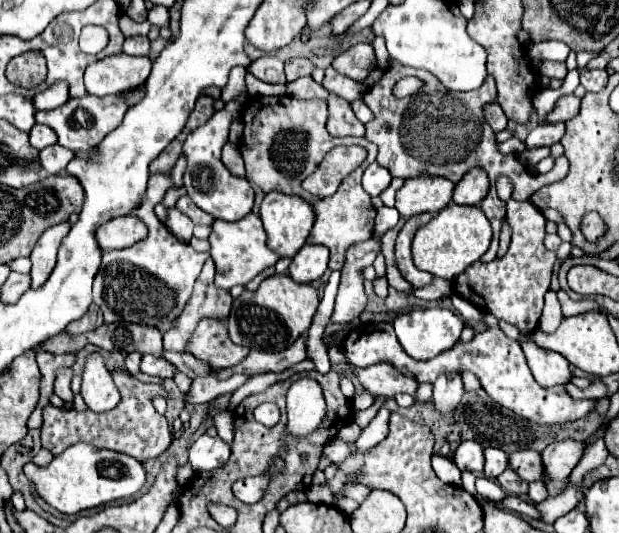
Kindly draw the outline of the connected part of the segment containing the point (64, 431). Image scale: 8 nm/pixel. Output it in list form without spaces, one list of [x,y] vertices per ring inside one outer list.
[[[117,368],[110,374],[121,393],[121,402],[117,404],[117,408],[103,414],[97,414],[91,410],[77,412],[77,410],[65,410],[65,408],[55,408],[55,406],[47,406],[43,410],[41,442],[43,442],[43,448],[47,448],[53,456],[59,456],[65,448],[77,442],[87,442],[97,448],[117,450],[117,452],[137,458],[139,462],[145,462],[147,458],[155,458],[169,448],[171,432],[169,432],[167,418],[159,414],[151,404],[153,396],[157,394],[167,396],[165,390],[159,388],[157,384],[143,384],[141,380],[131,376],[125,368]]]

